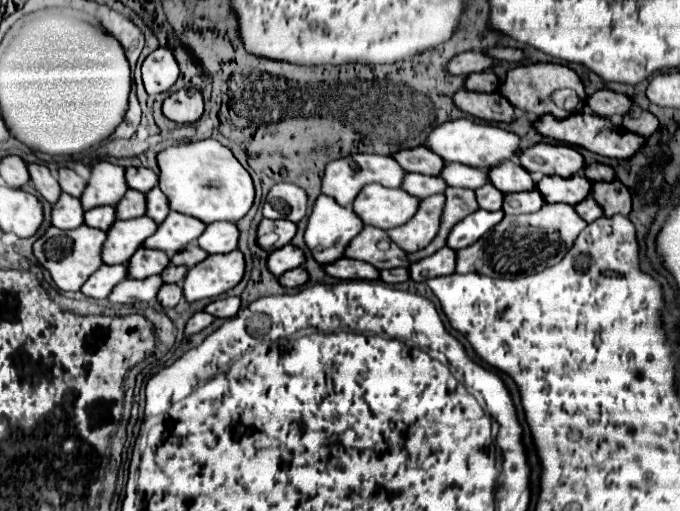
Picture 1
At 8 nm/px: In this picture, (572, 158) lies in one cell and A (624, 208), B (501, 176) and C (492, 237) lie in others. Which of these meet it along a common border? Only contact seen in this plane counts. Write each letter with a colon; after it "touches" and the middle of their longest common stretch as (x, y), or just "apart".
A: apart
B: touches (523, 167)
C: apart

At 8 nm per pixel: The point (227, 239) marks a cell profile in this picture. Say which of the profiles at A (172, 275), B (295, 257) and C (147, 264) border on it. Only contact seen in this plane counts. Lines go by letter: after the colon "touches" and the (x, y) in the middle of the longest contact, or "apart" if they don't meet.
A: apart
B: apart
C: apart

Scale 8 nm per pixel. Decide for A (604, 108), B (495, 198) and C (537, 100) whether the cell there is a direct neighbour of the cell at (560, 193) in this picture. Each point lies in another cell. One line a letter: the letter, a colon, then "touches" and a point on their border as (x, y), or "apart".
A: apart
B: apart
C: apart

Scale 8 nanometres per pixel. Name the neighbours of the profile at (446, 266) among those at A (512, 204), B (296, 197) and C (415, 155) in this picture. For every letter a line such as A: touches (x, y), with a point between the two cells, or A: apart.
A: apart
B: apart
C: apart

